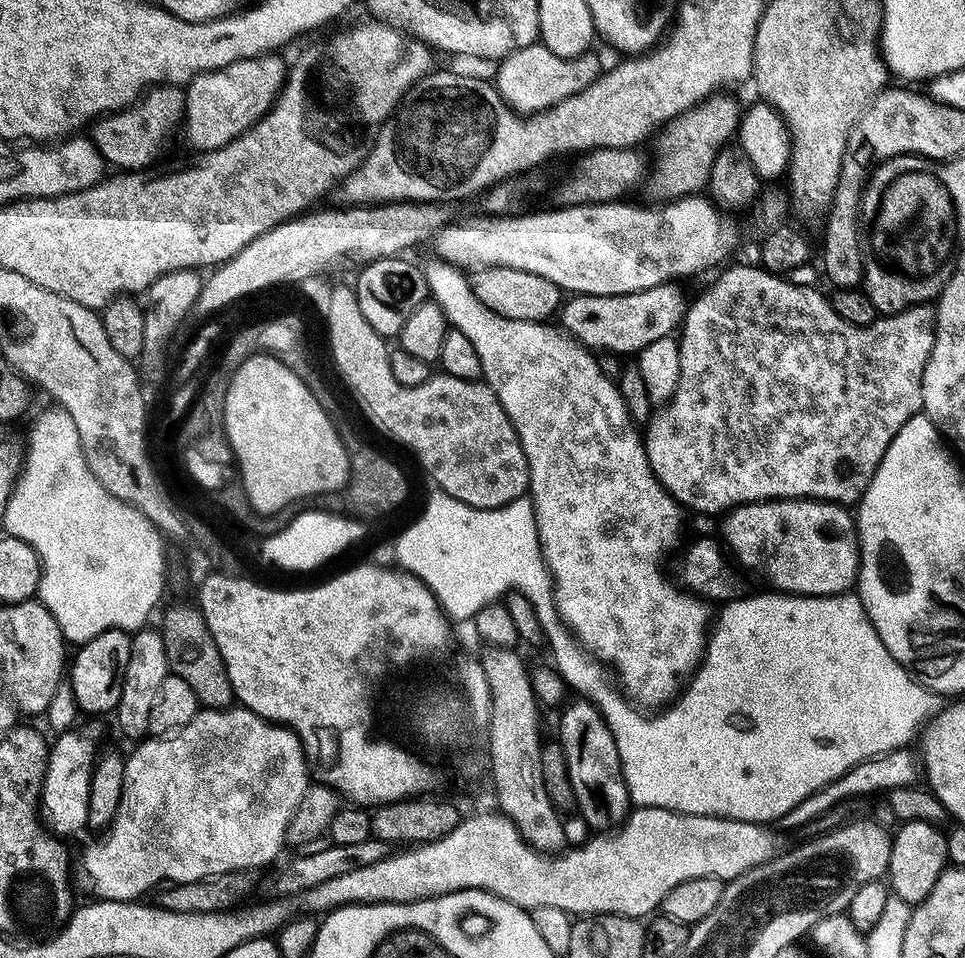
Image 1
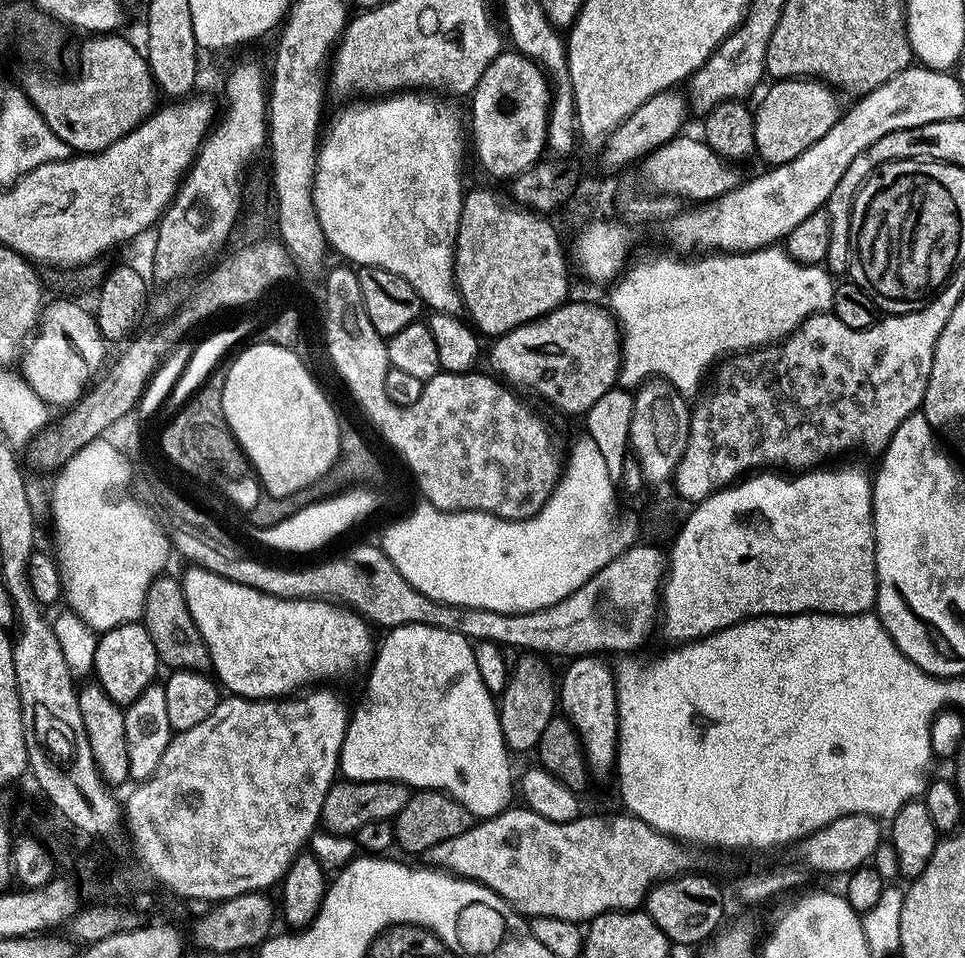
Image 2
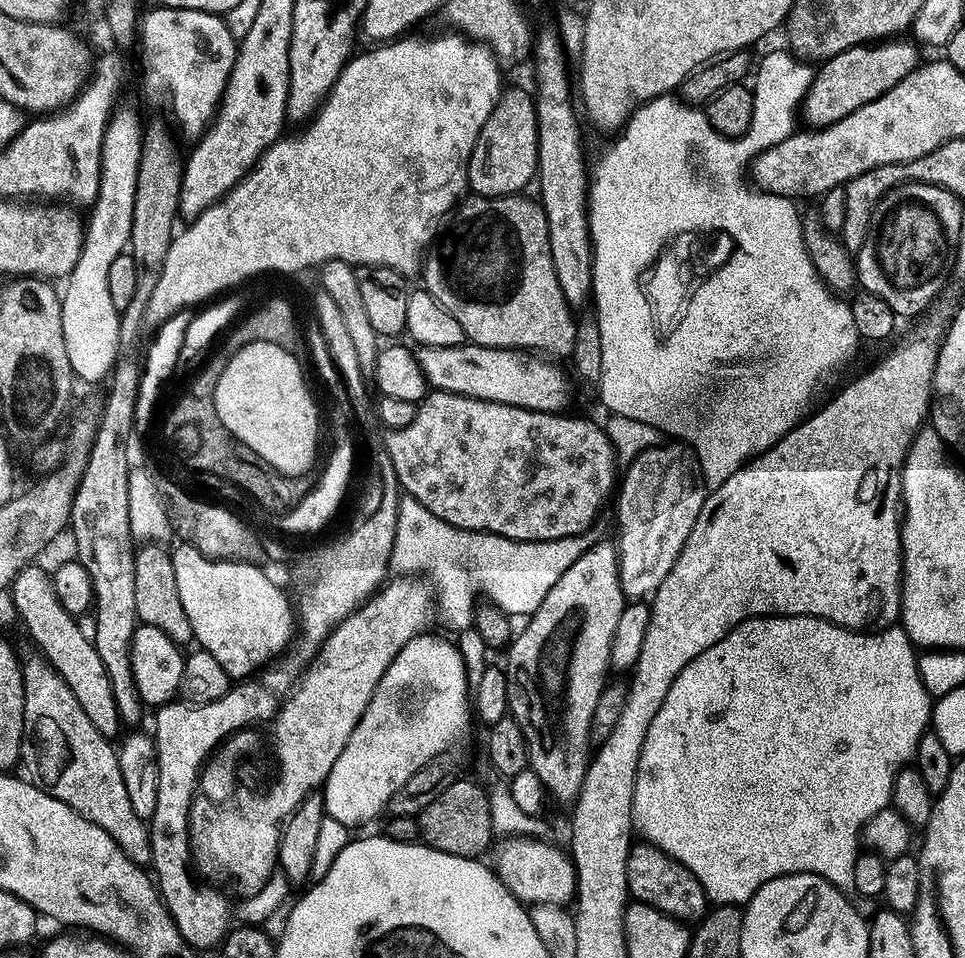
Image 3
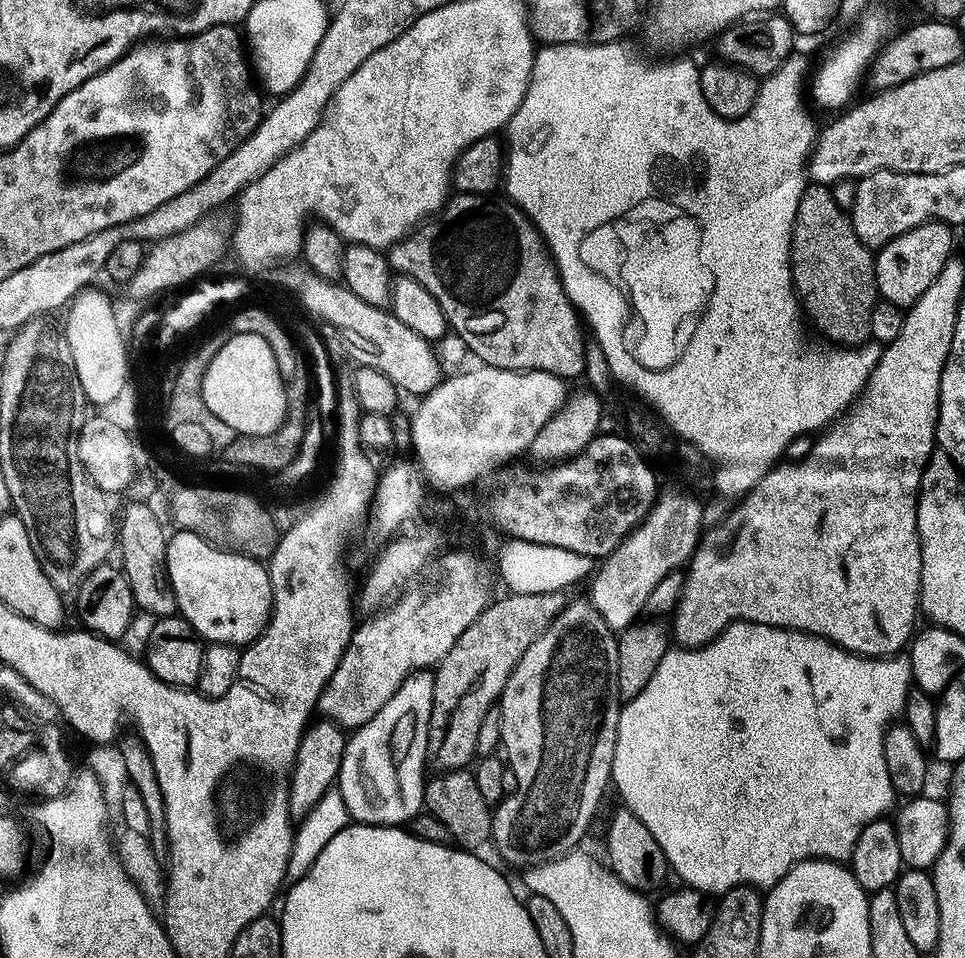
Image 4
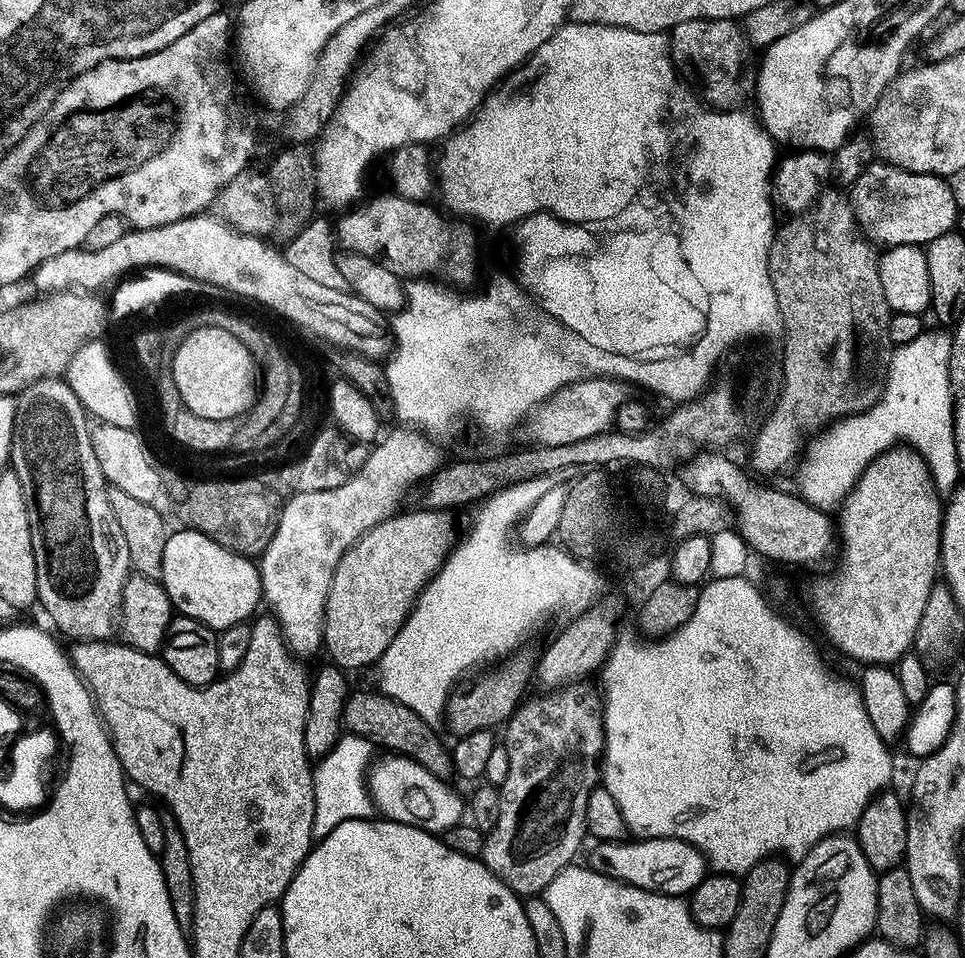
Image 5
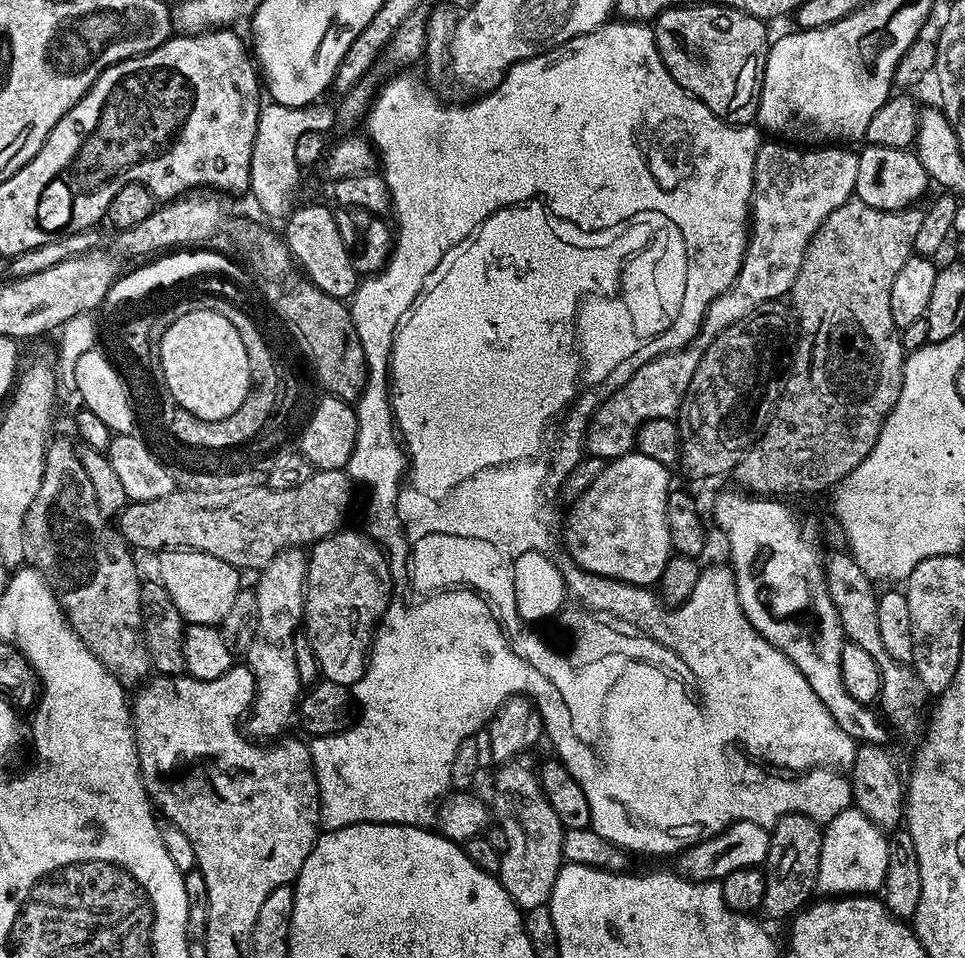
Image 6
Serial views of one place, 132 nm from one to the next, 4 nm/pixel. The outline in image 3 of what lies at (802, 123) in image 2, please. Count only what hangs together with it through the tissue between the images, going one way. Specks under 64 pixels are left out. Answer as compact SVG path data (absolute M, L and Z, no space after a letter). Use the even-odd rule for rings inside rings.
M889 38L869 45L860 44L823 61L802 99L802 112L804 110L805 118L812 123L809 125L827 126L838 122L898 86L898 82L902 82L902 78L909 76L921 63L920 48L911 39L904 39L908 38Z

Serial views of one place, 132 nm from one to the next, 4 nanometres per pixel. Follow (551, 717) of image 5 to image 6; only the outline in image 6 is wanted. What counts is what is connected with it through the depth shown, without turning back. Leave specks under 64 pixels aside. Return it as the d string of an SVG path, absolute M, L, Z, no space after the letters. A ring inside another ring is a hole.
M504 766L499 770L500 777L496 780L496 788L500 793L496 796L496 808L500 811L499 827L506 832L506 848L500 857L500 871L498 879L506 894L515 902L521 910L529 908L542 908L552 899L554 882L560 873L564 860L564 834L565 826L553 810L552 804L544 794L537 773L527 772L524 768L512 768Z

